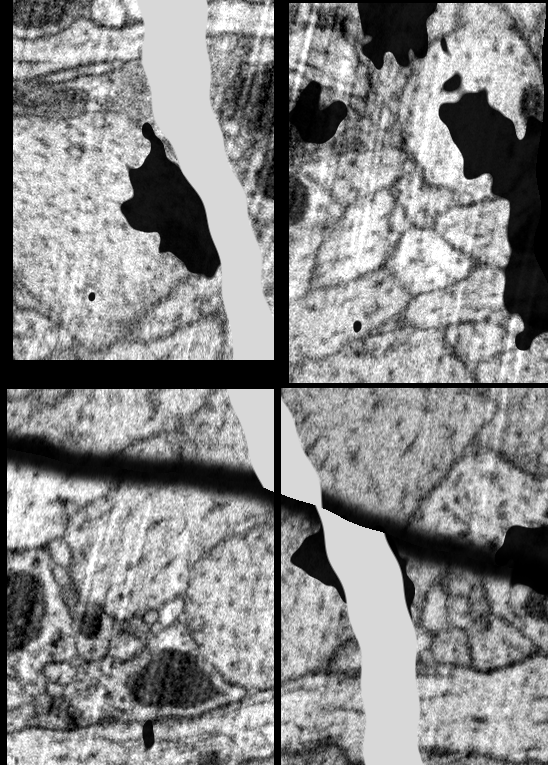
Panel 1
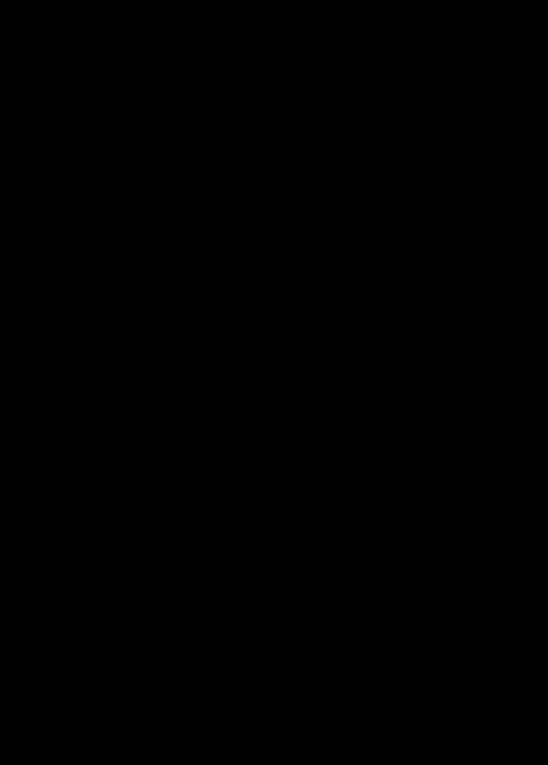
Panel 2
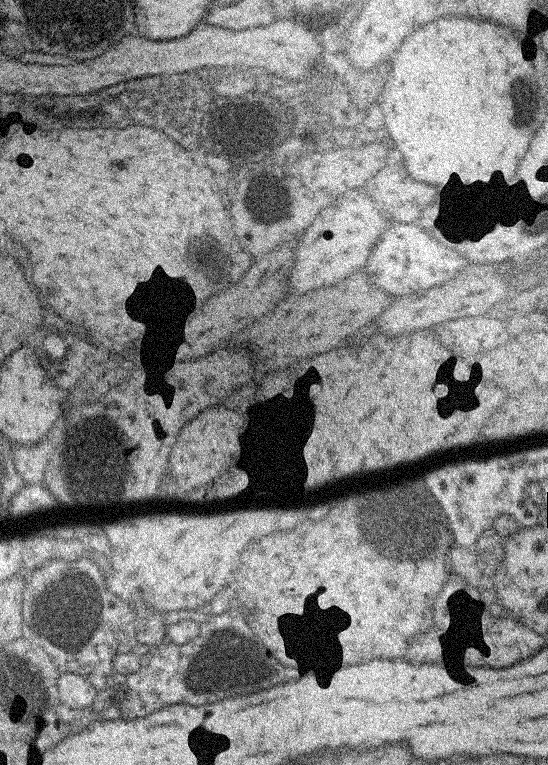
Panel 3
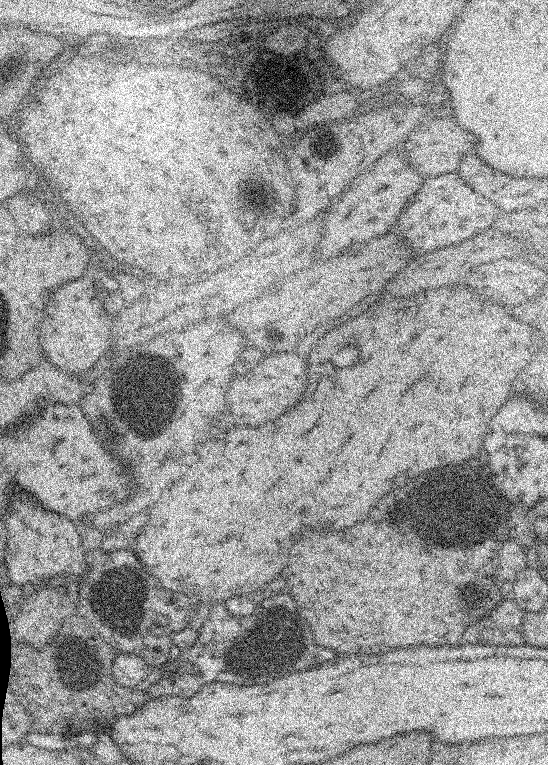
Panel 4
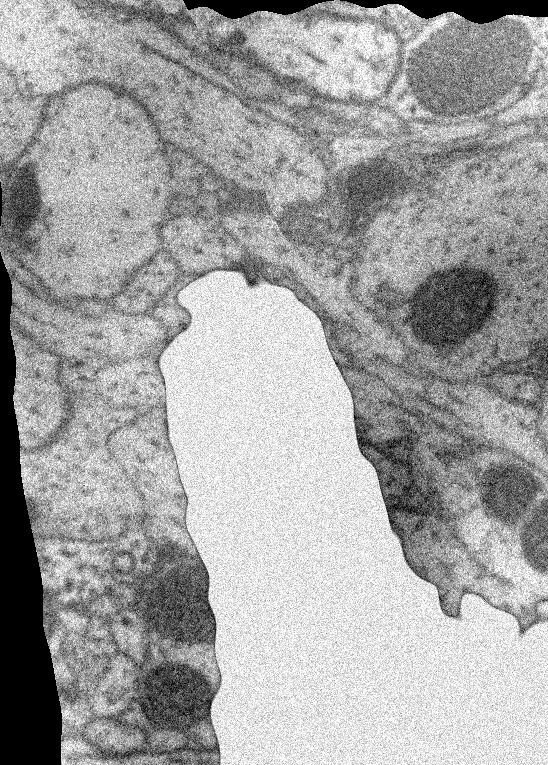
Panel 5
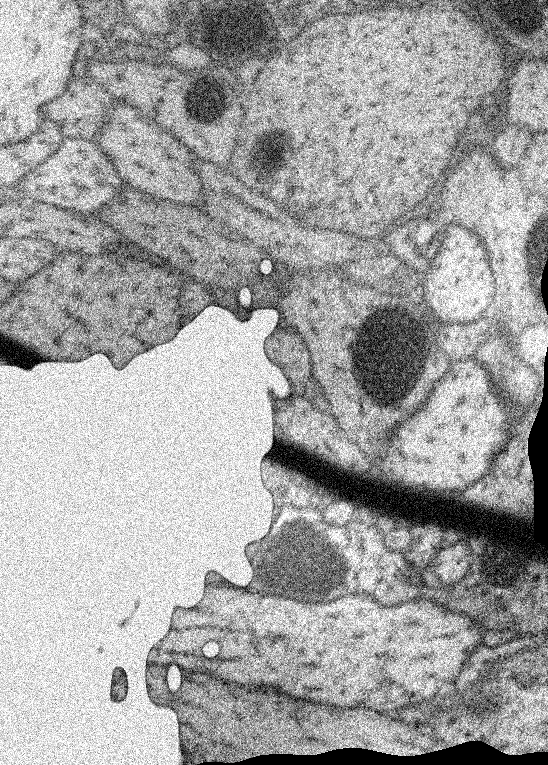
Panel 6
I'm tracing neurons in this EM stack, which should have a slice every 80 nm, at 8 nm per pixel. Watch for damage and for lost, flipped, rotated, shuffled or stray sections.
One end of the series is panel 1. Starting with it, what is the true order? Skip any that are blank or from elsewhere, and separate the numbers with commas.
1, 3, 6, 4, 5

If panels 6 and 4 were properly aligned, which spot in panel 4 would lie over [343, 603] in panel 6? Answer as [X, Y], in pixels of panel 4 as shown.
[230, 686]

